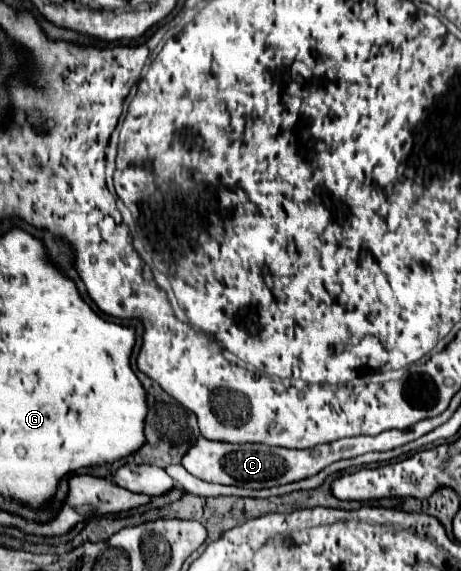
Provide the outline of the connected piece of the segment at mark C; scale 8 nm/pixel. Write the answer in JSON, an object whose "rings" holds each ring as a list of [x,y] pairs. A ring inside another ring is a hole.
{"rings":[[[381,433],[377,437],[341,439],[341,441],[333,441],[327,445],[315,445],[313,449],[303,449],[303,451],[255,445],[255,443],[233,445],[233,443],[209,441],[205,437],[199,437],[197,445],[193,445],[193,449],[189,449],[189,453],[183,457],[181,465],[195,477],[201,477],[203,481],[209,481],[209,483],[237,485],[237,487],[249,487],[249,489],[267,489],[267,487],[287,485],[293,481],[313,477],[335,461],[365,455],[371,451],[385,451],[385,433]]]}

